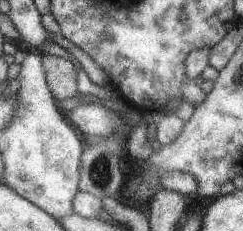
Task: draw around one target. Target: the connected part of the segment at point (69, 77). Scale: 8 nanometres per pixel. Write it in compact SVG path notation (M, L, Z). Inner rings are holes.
M39 53L44 69L44 78L50 94L56 100L69 99L77 92L77 71L67 58Z

